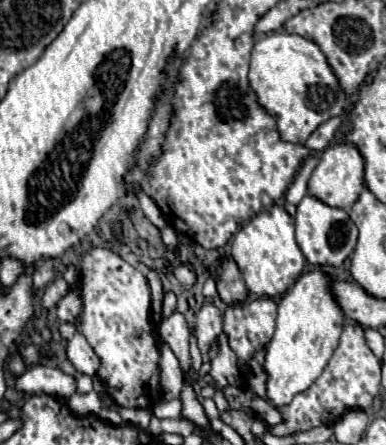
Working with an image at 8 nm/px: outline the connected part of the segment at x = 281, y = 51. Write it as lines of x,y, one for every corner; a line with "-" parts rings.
273,33
257,39
251,51
249,85
257,95
257,103
275,117
281,139
297,145
303,145
329,117
343,113
347,105
347,97
341,93
325,55
313,41
301,35

